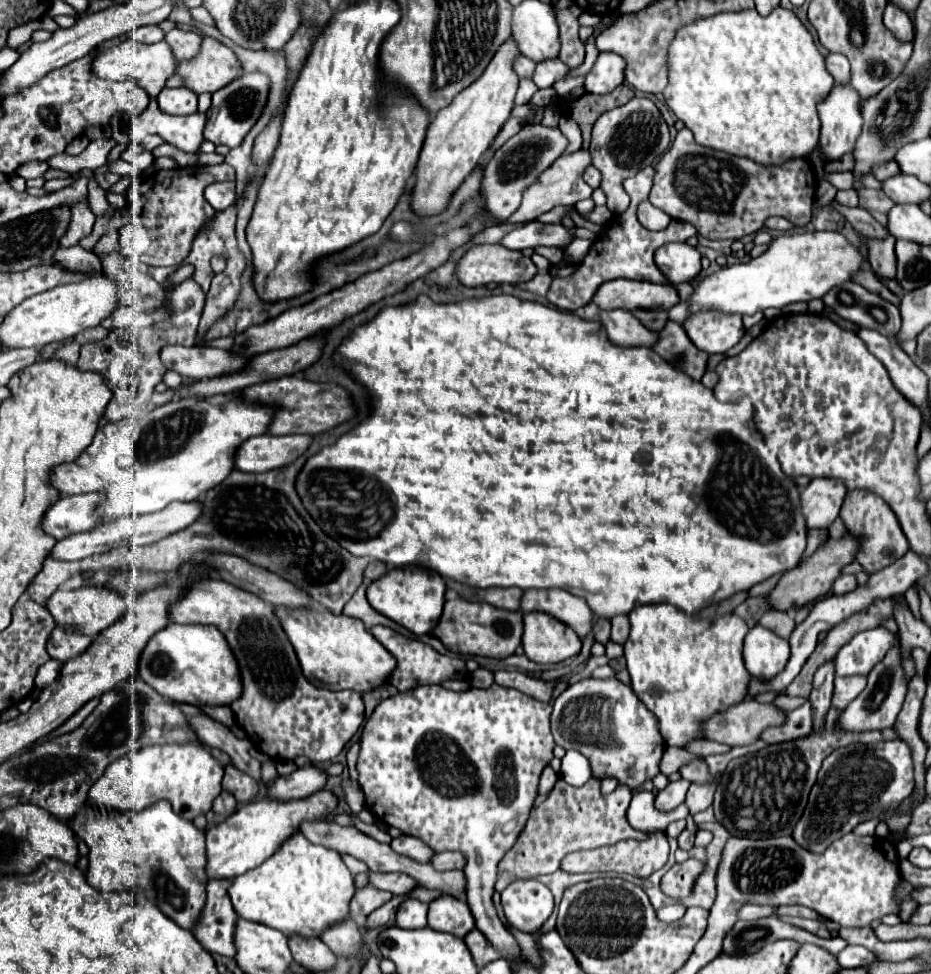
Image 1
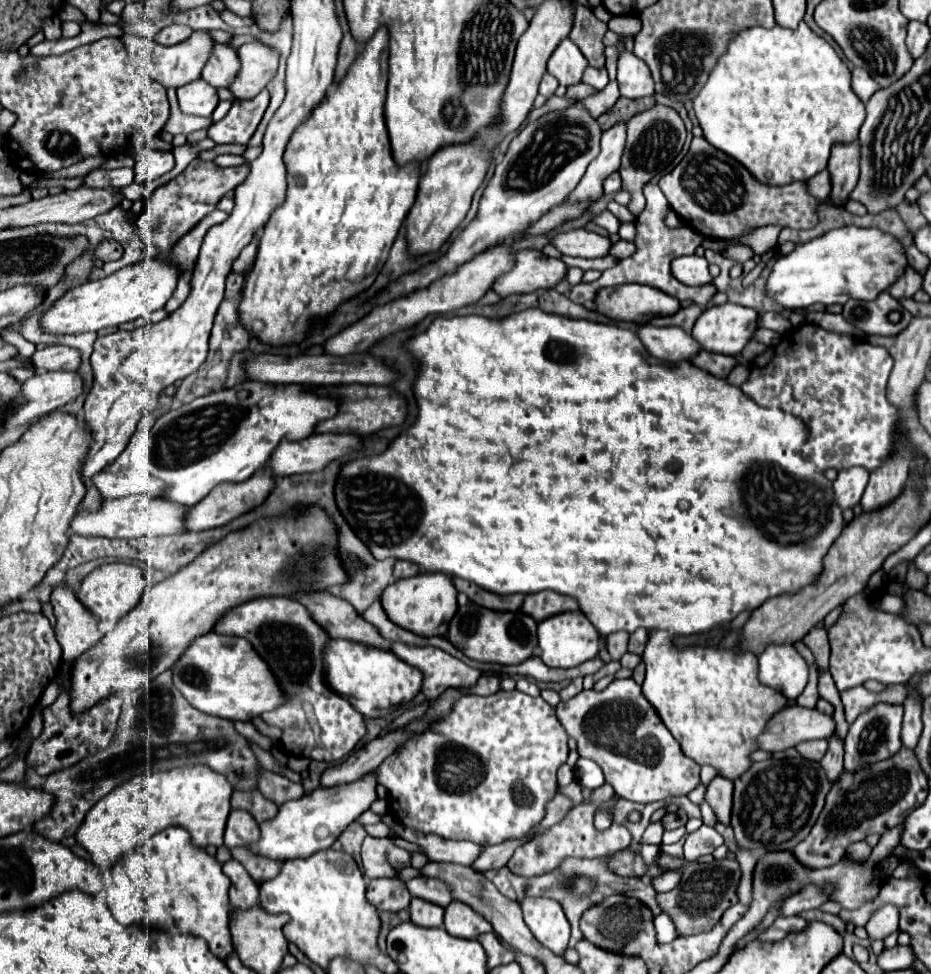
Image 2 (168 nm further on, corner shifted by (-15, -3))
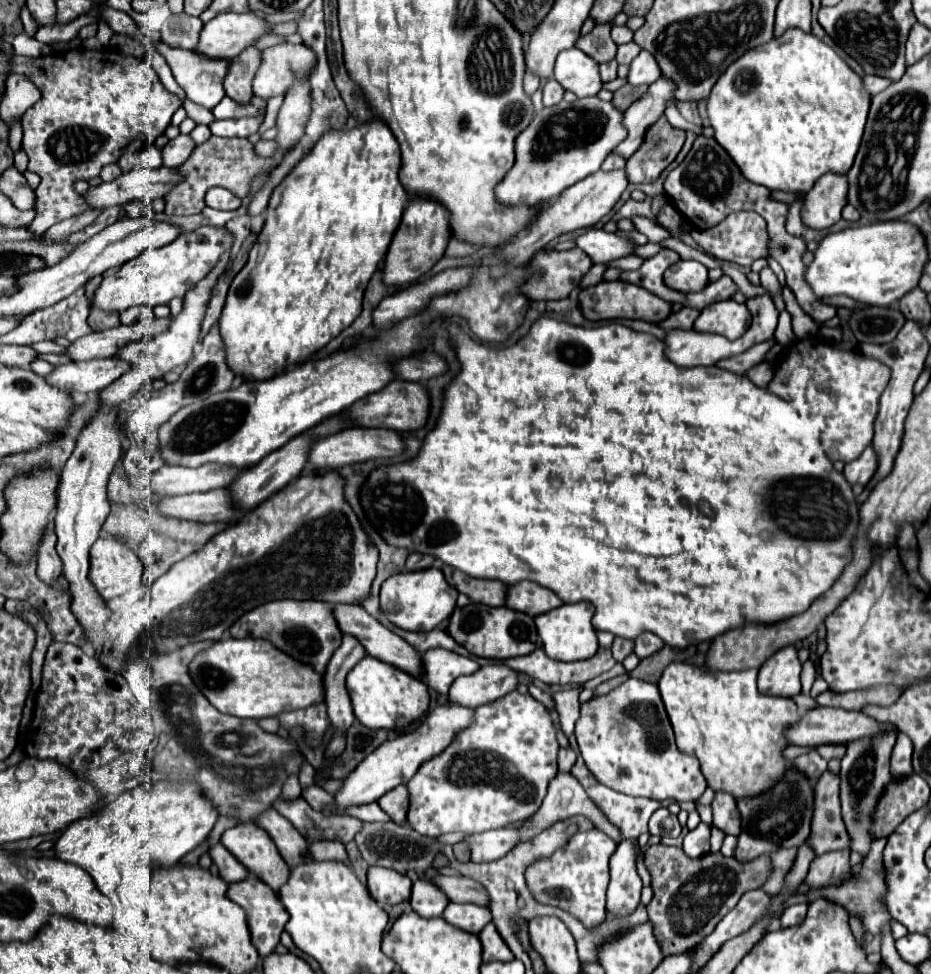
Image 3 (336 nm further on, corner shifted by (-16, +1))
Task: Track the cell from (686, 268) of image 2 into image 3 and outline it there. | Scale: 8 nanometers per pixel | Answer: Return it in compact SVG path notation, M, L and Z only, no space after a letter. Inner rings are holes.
M678 260L664 272L666 286L678 292L698 292L708 284L708 268L696 260Z

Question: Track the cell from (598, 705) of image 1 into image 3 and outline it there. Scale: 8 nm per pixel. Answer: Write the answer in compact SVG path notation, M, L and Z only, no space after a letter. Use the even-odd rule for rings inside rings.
M628 678L624 684L620 684L612 692L608 692L604 696L596 696L588 702L582 702L580 718L576 720L576 742L578 742L580 754L586 762L586 766L594 774L594 778L616 792L622 792L628 796L644 796L644 798L652 798L652 800L660 800L660 802L662 800L696 802L708 786L700 772L700 762L694 756L682 754L676 748L672 724L668 720L668 714L664 710L656 684Z

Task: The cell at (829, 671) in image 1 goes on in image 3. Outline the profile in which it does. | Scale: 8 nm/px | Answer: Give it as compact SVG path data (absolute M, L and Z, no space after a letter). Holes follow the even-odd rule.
M828 768L816 784L816 804L812 816L810 844L816 854L850 850L850 836L840 816L840 776Z

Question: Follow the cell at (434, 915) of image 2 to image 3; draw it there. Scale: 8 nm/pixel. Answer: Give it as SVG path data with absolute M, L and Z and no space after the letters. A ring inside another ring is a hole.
M418 878L412 886L410 904L412 910L422 918L438 918L448 906L448 898L432 882L428 882L426 878Z

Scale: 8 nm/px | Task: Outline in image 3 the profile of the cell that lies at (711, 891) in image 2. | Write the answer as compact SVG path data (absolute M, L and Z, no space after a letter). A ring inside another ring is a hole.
M664 844L650 846L644 852L644 864L652 876L654 890L654 898L646 906L648 918L654 924L654 934L664 956L678 952L682 954L686 948L696 946L716 928L726 912L738 904L742 894L760 888L770 872L768 854L762 854L750 862L738 862L736 858L726 858L720 852L690 858L684 850Z

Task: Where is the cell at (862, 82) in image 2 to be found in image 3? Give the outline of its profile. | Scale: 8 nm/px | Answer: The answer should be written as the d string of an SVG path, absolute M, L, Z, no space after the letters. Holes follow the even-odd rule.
M864 76L862 82L864 82L864 90L868 94L878 94L878 92L882 92L890 84L888 78L880 78L880 76Z

